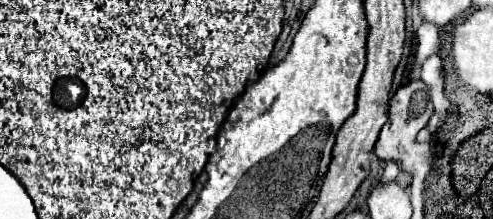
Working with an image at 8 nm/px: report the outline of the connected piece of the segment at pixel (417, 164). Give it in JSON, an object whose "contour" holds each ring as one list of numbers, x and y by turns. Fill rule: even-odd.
{"contour":[[416,79,416,81,408,81,394,93,394,97,390,99,390,117,388,117,386,125,382,127,376,147,374,147,374,153,378,159,398,161,400,167,412,175,412,187,416,187,414,197,418,195,420,199,422,199,422,191,424,191,424,179,426,179,428,171,432,169,432,161,434,161,430,145,416,143,418,131,428,123,430,115,434,113,428,91,430,91,430,87,424,81]]}

